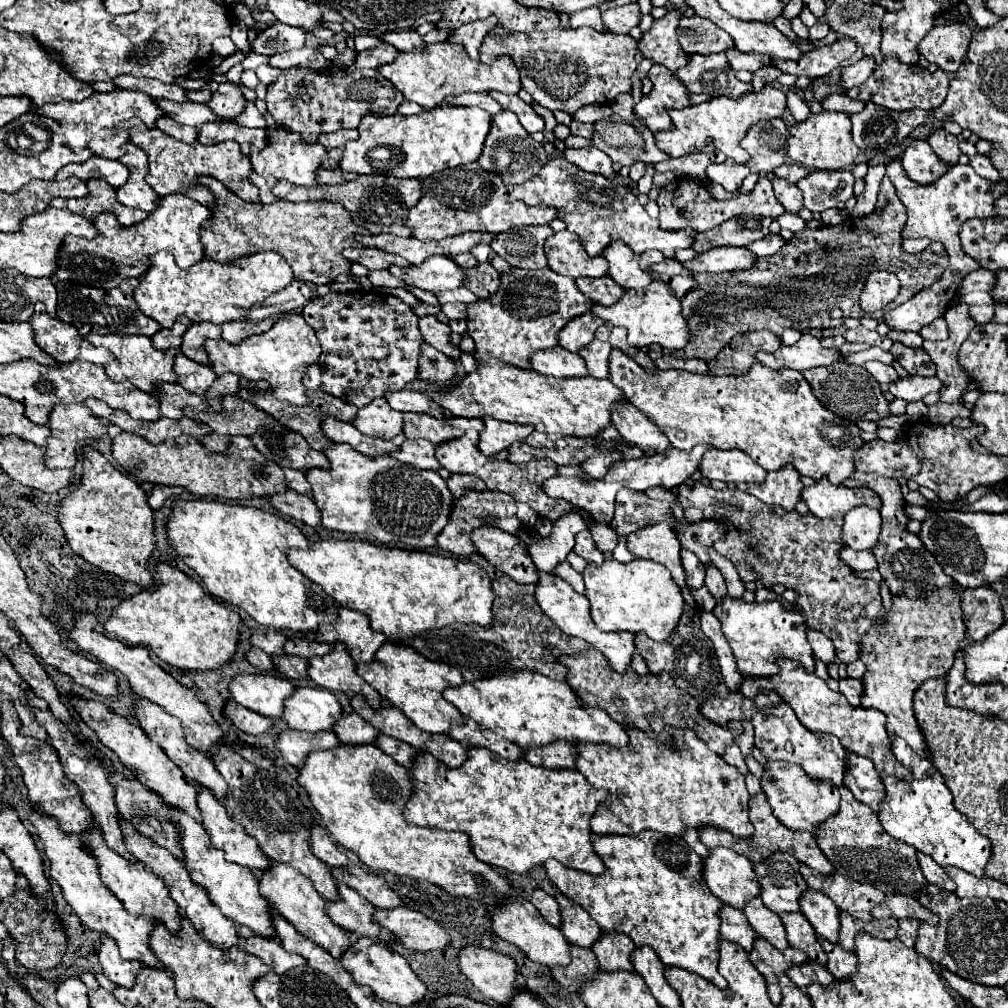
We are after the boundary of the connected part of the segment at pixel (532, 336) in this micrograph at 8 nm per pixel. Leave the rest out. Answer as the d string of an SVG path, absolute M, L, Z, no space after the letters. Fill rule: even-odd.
M513 268L511 274L501 274L501 288L491 300L479 300L477 304L471 304L471 318L467 322L469 324L467 332L475 340L475 350L477 350L475 360L481 362L481 352L483 352L489 358L497 358L497 360L513 364L517 368L531 368L529 356L533 356L533 352L539 352L539 350L557 348L559 346L557 336L559 336L561 328L569 320L589 312L591 308L593 308L593 300L589 300L581 290L577 290L575 280L559 276L549 268L545 268L545 270Z

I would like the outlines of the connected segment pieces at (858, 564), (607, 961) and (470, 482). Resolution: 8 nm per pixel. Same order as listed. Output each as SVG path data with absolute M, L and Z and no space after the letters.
M849 546L841 548L841 560L847 562L855 572L865 572L865 570L877 570L875 556L871 552L855 552Z
M619 932L603 934L601 940L593 944L593 952L597 954L603 972L633 972L631 954L635 952L635 944L629 940L629 936Z
M453 474L449 480L447 480L447 484L449 484L449 490L453 492L453 496L455 498L459 498L459 496L463 496L465 492L469 492L469 490L485 490L485 482L481 482L481 480L477 480L477 476L465 476L465 474Z

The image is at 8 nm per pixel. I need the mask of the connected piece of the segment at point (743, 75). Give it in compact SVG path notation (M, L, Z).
M729 50L725 52L731 68L735 70L735 76L741 82L751 82L757 68L769 66L771 58L769 56L761 56L761 54L745 54L745 52L737 52L737 50Z

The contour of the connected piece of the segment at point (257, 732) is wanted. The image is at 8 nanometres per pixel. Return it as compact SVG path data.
M229 700L225 704L225 714L229 716L229 720L243 732L253 734L253 736L263 736L265 732L271 730L271 720L267 716L259 716L257 712L243 708L241 704L237 704L235 700Z

